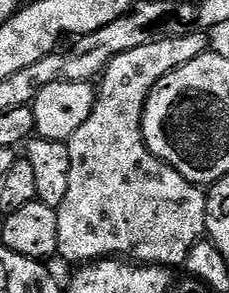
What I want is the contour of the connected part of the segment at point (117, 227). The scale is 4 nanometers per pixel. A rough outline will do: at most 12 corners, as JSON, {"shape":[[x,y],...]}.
{"shape":[[129,49],[66,142],[57,255],[182,268],[208,192],[143,139],[149,93],[208,54]]}

